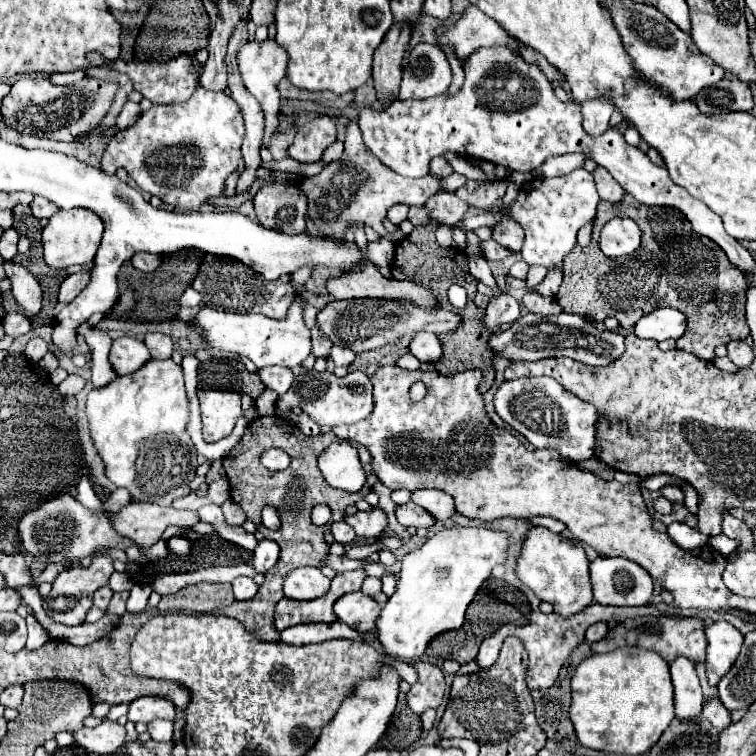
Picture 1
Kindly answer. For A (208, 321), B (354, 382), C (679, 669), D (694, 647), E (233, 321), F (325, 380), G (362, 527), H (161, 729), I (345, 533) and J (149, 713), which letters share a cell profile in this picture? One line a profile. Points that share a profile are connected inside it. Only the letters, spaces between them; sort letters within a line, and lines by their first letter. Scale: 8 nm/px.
A E
B F
C
D
G
H
I
J

